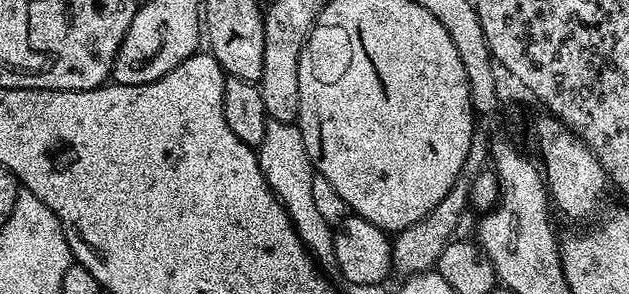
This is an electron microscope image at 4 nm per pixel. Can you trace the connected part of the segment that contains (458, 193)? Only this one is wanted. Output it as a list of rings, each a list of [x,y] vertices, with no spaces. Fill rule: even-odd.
[[[480,121],[473,126],[470,148],[466,153],[466,160],[462,163],[458,179],[454,181],[454,186],[446,193],[445,198],[438,203],[437,207],[428,216],[424,216],[418,223],[409,228],[401,230],[395,236],[392,244],[392,264],[395,272],[400,275],[411,275],[414,273],[427,272],[435,266],[435,263],[451,239],[455,236],[455,231],[460,222],[461,215],[466,212],[469,206],[469,193],[471,183],[485,168],[489,160],[489,143],[492,131],[486,127],[486,123]]]

